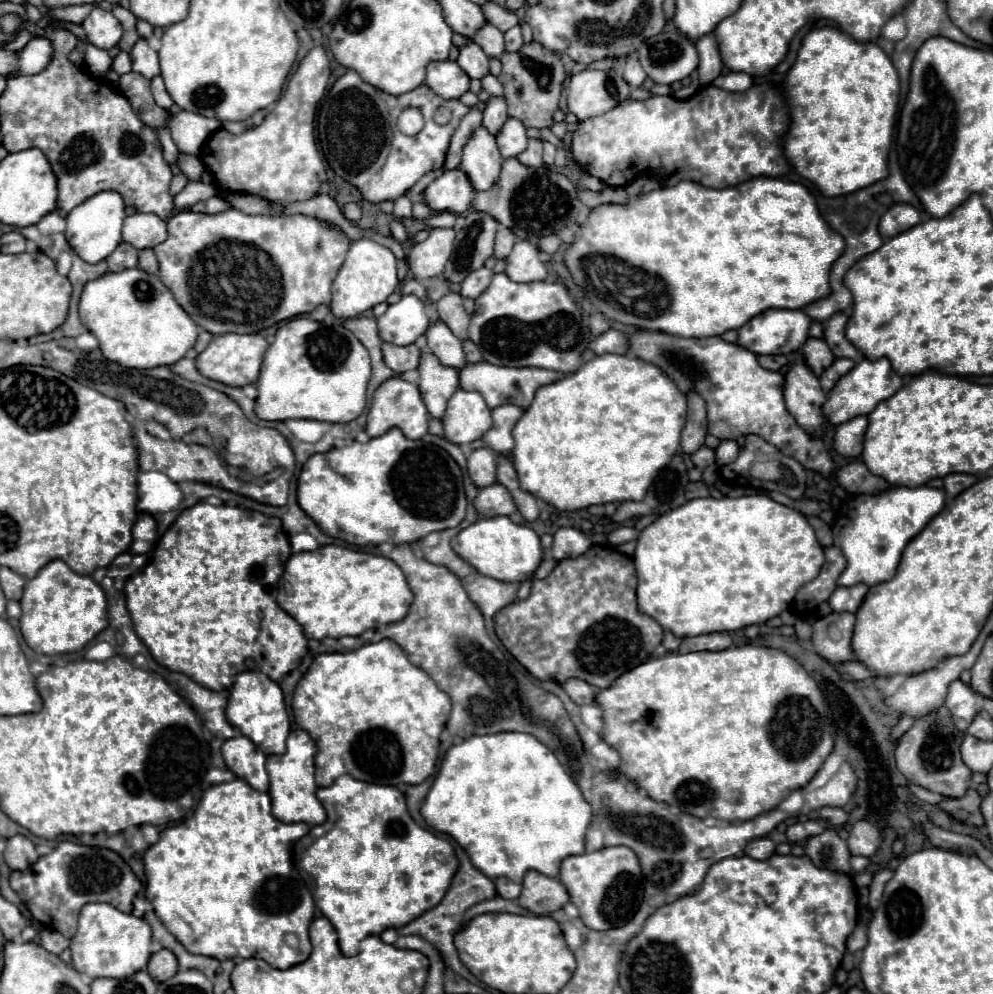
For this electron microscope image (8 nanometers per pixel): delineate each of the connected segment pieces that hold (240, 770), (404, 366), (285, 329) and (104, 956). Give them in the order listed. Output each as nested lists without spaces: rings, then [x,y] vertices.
[[[235,736],[223,742],[221,746],[223,760],[227,768],[241,780],[247,780],[255,790],[267,792],[269,780],[265,770],[265,754],[247,740],[247,736]]]
[[[383,342],[383,360],[397,374],[405,374],[405,372],[417,370],[419,356],[421,356],[421,352],[419,352],[419,348],[415,344],[393,346],[389,342]]]
[[[291,318],[277,332],[265,352],[257,380],[255,414],[261,420],[309,418],[319,422],[355,420],[365,410],[365,390],[371,378],[369,352],[343,326],[327,328],[311,318]]]
[[[85,904],[79,914],[77,934],[71,938],[73,968],[87,978],[123,978],[143,970],[149,962],[151,950],[151,928],[145,920],[119,912],[109,904]]]

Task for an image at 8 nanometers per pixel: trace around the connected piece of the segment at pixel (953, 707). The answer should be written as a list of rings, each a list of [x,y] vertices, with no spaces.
[[[953,680],[949,684],[945,706],[949,708],[949,712],[955,718],[961,718],[965,722],[971,722],[975,718],[975,714],[977,714],[975,702],[977,702],[975,692],[967,684],[963,684],[961,680]]]

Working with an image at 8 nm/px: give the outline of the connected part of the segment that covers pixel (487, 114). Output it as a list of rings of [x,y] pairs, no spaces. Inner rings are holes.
[[[491,96],[483,108],[483,126],[491,132],[497,134],[501,130],[501,126],[507,120],[507,104],[505,98],[501,96]]]

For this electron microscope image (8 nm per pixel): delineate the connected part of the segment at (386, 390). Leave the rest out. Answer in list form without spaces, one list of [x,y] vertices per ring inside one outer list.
[[[389,378],[385,380],[373,394],[373,400],[371,400],[371,408],[369,408],[369,414],[367,414],[367,428],[365,432],[375,438],[375,436],[381,436],[385,434],[389,428],[399,428],[407,438],[411,440],[419,440],[427,434],[427,408],[421,400],[421,394],[419,394],[419,388],[407,380],[401,380],[401,378]]]

